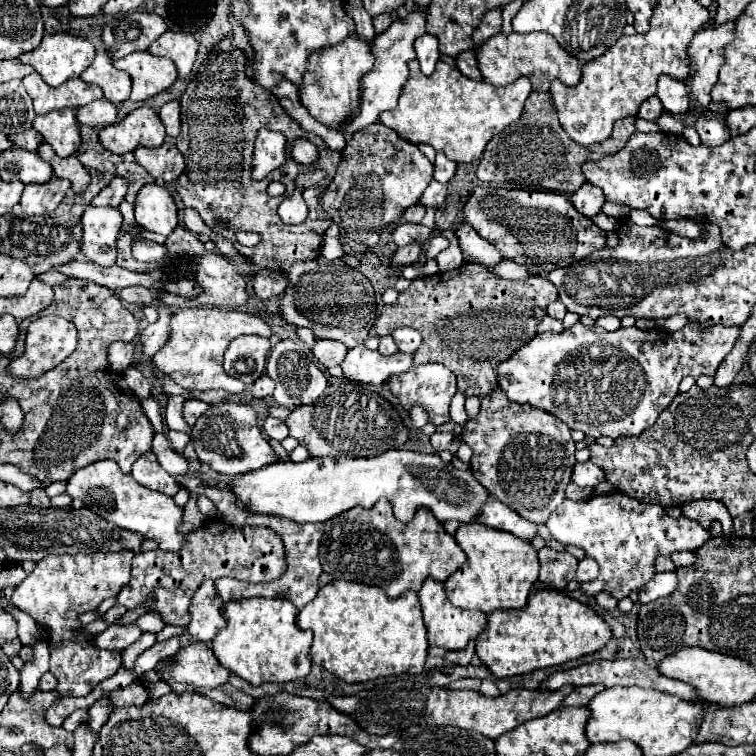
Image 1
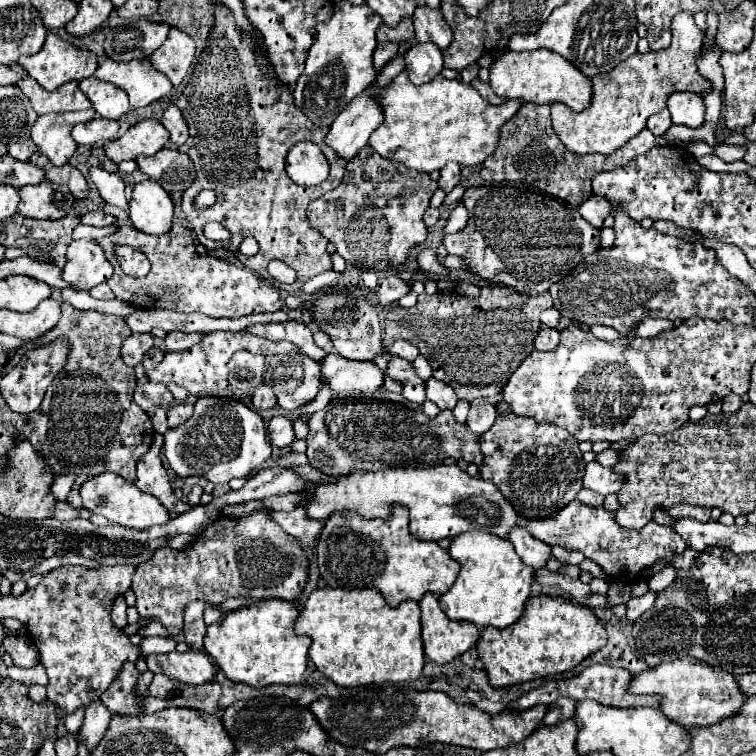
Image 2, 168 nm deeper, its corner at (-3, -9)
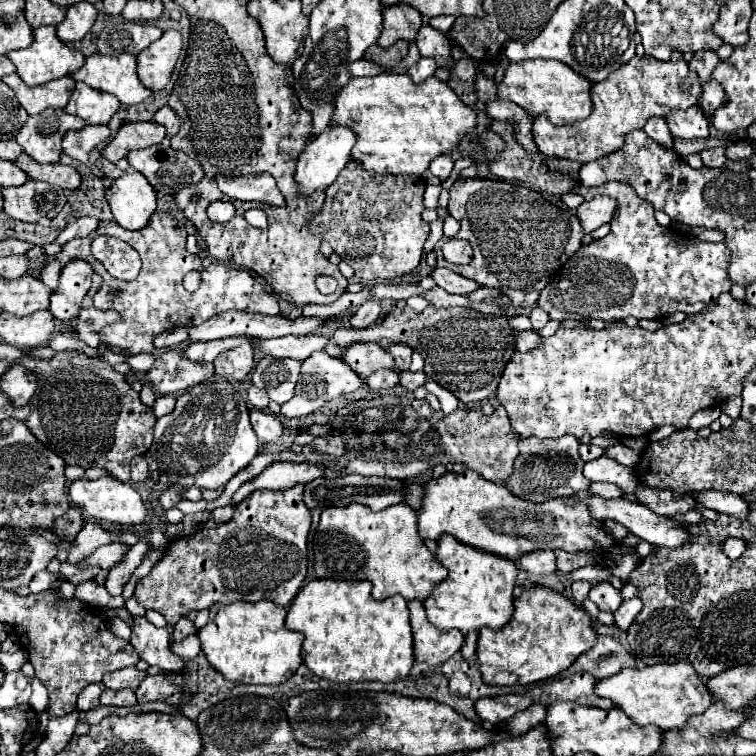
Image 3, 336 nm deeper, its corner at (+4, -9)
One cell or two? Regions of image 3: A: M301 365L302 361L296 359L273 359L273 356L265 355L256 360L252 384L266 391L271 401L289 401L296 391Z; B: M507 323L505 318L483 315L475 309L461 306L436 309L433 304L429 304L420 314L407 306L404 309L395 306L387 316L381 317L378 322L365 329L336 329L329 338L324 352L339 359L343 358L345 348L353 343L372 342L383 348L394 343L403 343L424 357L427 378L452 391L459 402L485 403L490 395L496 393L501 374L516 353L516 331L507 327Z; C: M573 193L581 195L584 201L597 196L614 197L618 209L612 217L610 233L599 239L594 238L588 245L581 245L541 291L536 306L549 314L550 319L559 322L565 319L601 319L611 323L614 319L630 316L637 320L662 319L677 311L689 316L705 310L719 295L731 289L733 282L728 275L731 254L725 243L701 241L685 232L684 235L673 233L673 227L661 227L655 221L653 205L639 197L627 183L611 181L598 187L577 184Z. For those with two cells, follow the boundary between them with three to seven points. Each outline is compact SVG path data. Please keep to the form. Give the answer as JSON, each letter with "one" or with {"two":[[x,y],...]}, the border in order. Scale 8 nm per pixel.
{"A":"one","B":"one","C":"one"}

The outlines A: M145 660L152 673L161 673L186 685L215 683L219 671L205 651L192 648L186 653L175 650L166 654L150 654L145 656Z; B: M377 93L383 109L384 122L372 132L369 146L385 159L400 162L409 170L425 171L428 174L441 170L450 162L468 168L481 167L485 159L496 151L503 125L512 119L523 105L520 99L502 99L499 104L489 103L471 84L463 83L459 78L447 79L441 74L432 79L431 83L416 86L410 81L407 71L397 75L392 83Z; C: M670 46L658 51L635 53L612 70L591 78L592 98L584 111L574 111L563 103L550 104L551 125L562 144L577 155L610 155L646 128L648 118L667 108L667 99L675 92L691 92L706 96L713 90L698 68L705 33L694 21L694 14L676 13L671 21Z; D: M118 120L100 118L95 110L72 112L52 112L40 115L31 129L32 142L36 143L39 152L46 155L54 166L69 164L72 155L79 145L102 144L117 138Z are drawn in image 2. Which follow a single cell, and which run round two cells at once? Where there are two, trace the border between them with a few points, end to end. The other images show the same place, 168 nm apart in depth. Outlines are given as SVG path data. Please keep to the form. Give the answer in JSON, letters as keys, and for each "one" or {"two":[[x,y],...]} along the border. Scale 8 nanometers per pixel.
{"A":"one","B":"one","C":"one","D":{"two":[[95,113],[90,120],[78,123],[71,130],[71,137],[77,144]]}}

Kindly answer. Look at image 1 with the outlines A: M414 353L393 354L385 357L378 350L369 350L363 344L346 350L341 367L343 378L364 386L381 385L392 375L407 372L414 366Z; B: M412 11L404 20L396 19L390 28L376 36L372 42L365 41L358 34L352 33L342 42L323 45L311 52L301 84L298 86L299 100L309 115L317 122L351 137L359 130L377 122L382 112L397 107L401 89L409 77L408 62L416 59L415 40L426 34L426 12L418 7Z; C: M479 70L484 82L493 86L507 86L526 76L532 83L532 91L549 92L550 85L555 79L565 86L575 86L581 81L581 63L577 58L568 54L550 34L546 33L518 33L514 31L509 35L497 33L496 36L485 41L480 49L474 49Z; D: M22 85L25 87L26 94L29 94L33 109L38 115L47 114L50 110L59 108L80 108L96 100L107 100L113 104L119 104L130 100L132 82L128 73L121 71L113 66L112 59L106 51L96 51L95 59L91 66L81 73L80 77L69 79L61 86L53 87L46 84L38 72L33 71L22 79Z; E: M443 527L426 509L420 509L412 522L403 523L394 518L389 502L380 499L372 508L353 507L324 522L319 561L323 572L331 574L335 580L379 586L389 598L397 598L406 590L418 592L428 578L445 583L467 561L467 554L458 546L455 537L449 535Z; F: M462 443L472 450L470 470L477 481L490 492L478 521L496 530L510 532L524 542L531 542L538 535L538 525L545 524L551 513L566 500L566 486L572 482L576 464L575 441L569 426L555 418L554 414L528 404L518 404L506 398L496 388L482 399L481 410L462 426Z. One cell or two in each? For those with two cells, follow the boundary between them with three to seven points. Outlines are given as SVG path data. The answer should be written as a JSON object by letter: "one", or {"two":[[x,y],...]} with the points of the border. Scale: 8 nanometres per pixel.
{"A":"one","B":{"two":[[373,42],[374,61],[359,79],[360,94],[357,108],[339,126],[340,130]]},"C":"one","D":{"two":[[79,77],[85,82],[95,84],[101,90],[103,98]]},"E":"one","F":{"two":[[490,497],[493,496],[526,520],[537,525]]}}

